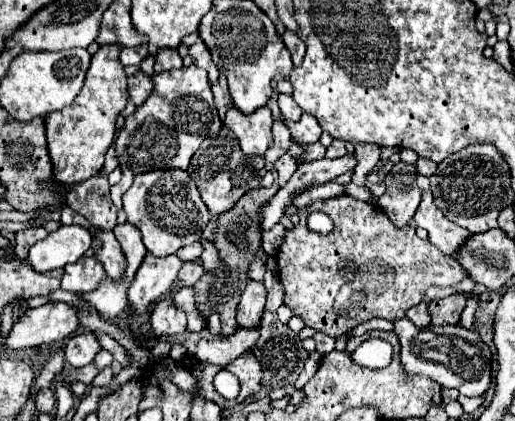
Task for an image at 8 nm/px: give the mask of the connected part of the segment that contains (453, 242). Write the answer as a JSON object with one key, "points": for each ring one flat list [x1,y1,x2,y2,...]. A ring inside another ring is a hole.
{"points":[[418,175,416,183,422,191,422,201,420,201,420,207,414,215,416,225,428,231,430,243,434,243,442,253,446,253,450,257,458,255,462,245,470,239,470,233,464,231,462,227,456,227,452,221,448,221,444,217,444,213,434,205,428,177]]}

